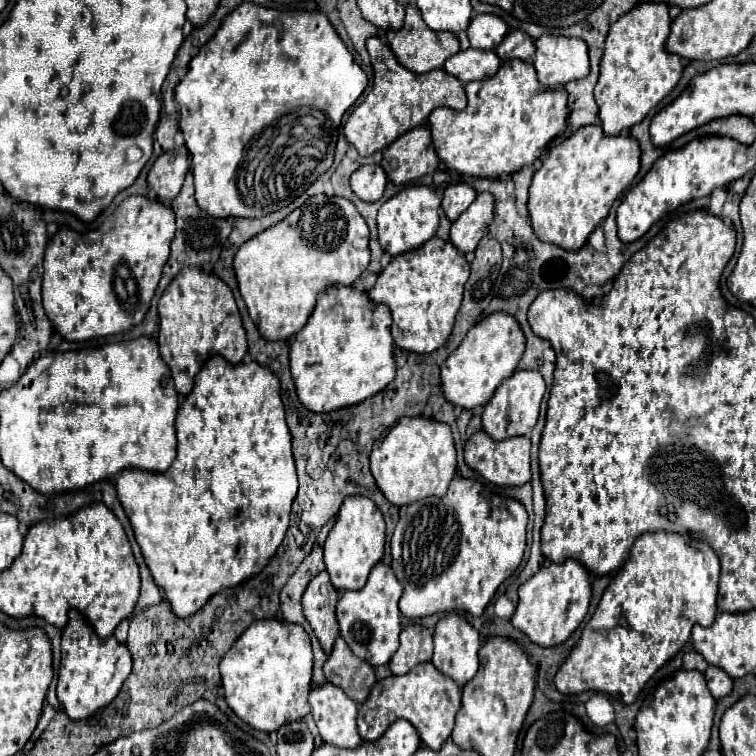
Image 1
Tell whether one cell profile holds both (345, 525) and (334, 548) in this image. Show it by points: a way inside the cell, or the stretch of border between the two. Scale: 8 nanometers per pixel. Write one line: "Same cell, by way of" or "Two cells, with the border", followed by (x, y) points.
Same cell, by way of (338, 537)

